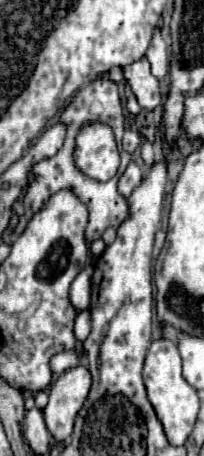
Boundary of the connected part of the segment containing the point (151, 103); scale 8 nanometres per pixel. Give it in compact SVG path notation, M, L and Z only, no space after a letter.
M142 57L140 61L128 65L128 69L124 69L124 77L130 83L134 95L138 97L140 107L154 109L156 105L160 105L160 101L162 101L160 83L150 73L150 63L148 63L146 57Z

